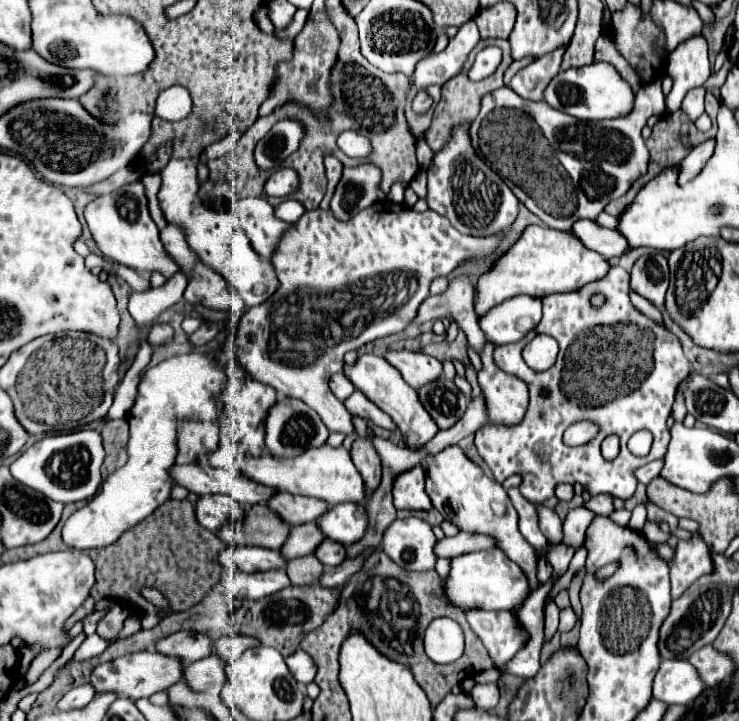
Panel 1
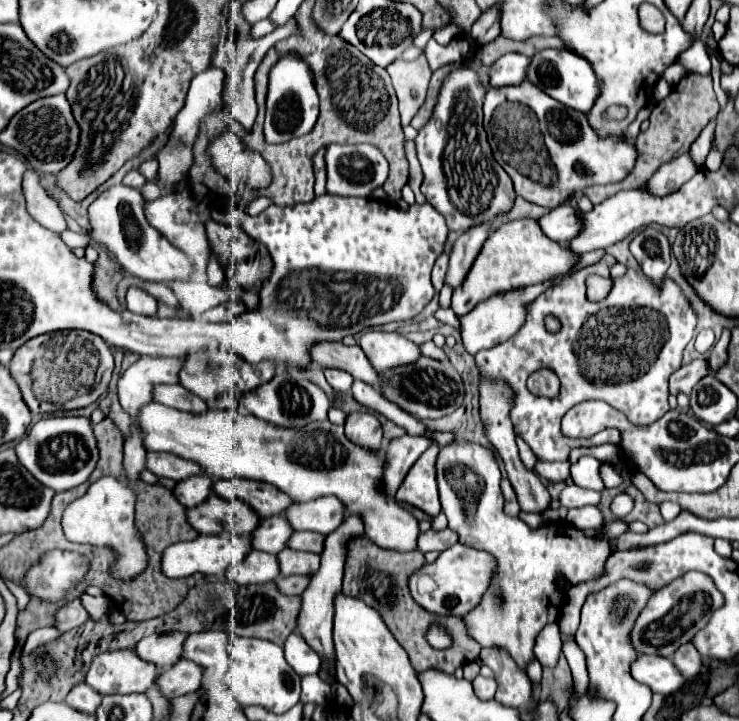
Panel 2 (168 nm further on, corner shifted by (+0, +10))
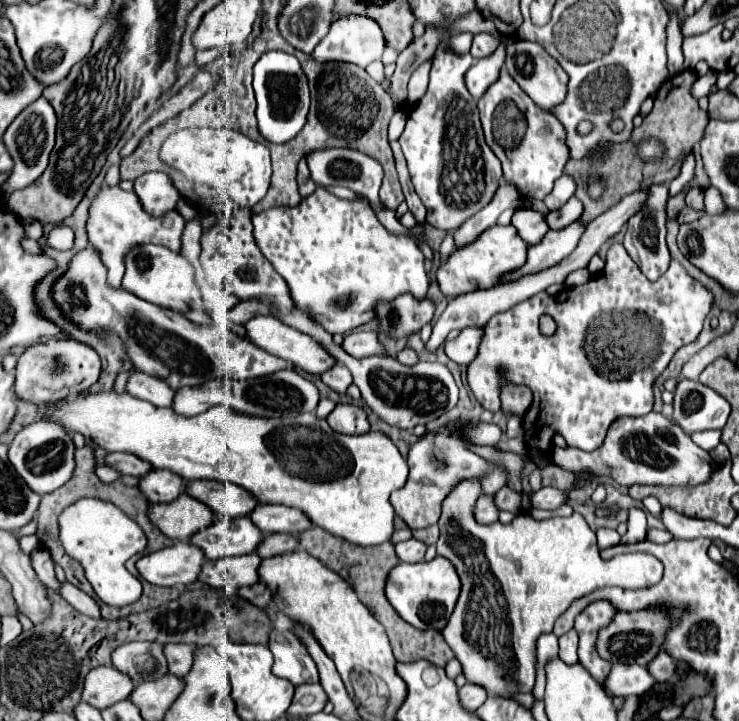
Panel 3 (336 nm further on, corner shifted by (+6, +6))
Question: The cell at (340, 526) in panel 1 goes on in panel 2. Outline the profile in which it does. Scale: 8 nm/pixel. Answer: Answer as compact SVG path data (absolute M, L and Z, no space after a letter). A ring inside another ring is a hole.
M336 496L316 498L312 502L292 504L288 508L288 522L296 530L312 530L320 534L330 534L346 520L346 508Z

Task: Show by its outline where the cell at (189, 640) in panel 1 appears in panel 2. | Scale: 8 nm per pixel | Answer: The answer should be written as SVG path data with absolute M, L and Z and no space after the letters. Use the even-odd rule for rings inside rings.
M166 632L160 636L152 634L152 636L146 636L144 640L140 640L140 644L136 644L134 650L136 650L136 654L140 654L140 658L154 662L162 670L166 670L182 658L184 640L186 640L184 632Z

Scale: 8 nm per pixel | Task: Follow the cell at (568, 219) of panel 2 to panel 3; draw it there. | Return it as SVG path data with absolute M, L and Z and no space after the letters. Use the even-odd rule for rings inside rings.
M530 208L516 210L512 216L512 226L516 228L518 236L526 240L526 244L538 244L542 236L550 230L546 218L540 212L534 212Z

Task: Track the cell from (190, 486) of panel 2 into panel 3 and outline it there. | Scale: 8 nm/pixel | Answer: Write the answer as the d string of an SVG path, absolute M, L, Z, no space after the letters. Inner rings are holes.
M154 468L138 480L138 490L148 498L148 502L172 502L184 494L184 480L170 470Z

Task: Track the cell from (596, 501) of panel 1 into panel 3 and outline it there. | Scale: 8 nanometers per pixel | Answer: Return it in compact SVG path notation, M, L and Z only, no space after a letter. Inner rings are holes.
M540 488L540 490L532 490L530 492L530 504L532 508L542 508L542 510L554 510L560 504L566 502L566 492L558 490L558 488Z

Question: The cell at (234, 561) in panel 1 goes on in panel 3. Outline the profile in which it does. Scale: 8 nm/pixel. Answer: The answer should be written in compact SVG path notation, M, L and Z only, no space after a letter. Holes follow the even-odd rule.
M176 542L170 548L142 556L136 562L144 580L156 586L188 586L196 582L198 572L206 560L202 560L196 548L188 548L186 542Z

